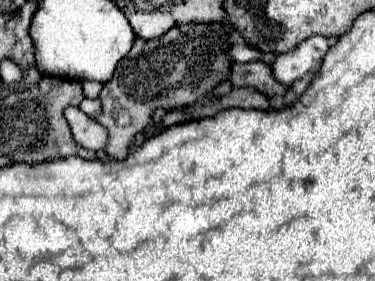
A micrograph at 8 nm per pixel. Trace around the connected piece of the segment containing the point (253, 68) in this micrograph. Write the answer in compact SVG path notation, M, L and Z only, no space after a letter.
M246 62L246 64L234 64L234 72L230 82L238 88L238 86L250 86L256 88L260 92L264 92L266 96L276 96L276 94L284 94L288 92L288 86L278 84L272 78L272 70L270 64L266 62Z

